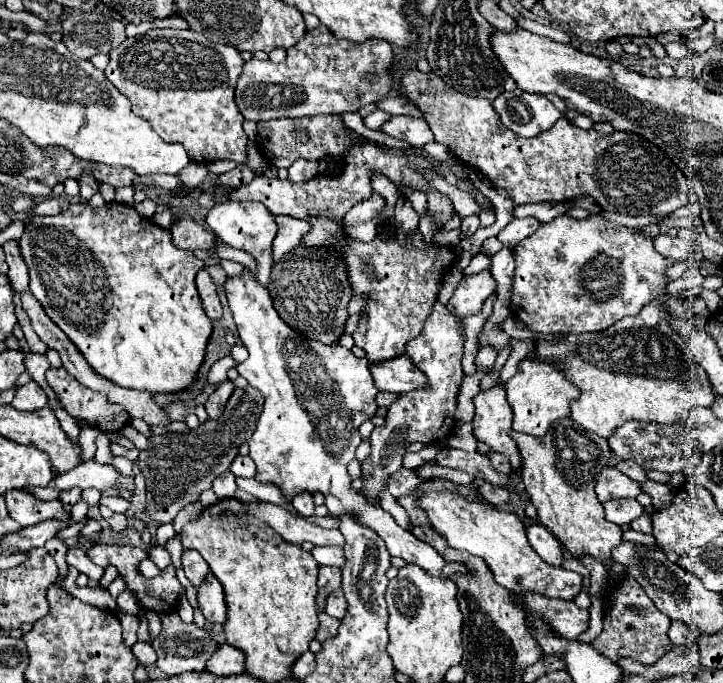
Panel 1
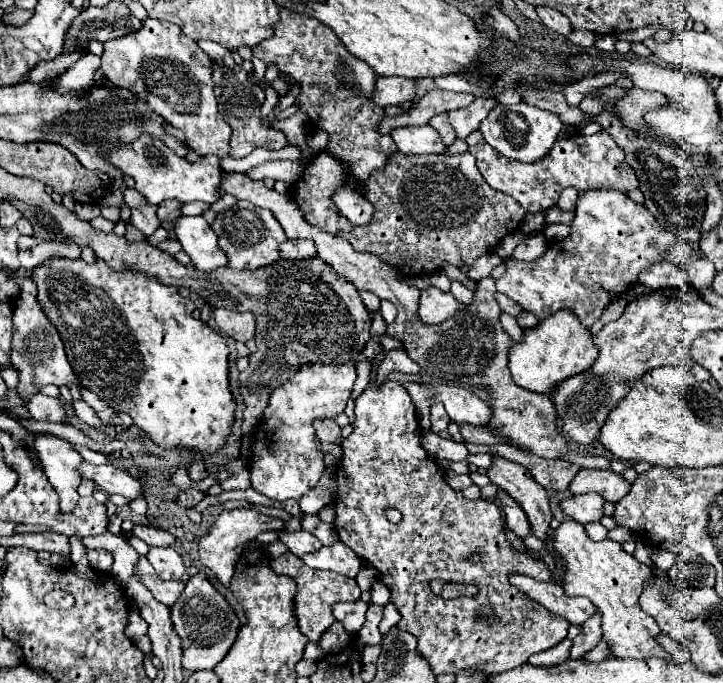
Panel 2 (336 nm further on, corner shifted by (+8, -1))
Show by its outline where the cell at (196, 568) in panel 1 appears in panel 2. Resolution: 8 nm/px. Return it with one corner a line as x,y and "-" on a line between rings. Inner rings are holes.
140,523
134,525
132,535
140,537
150,547
172,547
174,541
176,541
176,537
172,533
160,531
160,529
154,529
154,527
146,527
146,525
140,525

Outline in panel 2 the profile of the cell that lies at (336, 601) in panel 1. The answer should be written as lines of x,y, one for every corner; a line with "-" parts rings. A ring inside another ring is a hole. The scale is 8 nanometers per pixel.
364,601
336,603
336,607
332,607
332,613
334,613
336,621
340,621
350,635
354,635
354,633
358,633
358,629
364,623
366,609
368,609
368,603
364,603

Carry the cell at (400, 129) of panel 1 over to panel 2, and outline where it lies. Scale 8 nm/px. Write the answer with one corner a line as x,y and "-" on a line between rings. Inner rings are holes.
430,125
420,127
398,127
390,131
396,147
404,155
428,155
428,153
444,153
446,145
440,135

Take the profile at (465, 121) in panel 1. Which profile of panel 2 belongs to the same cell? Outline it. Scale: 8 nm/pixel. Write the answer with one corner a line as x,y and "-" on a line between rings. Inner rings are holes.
480,131
470,133
470,153
476,157
478,171
486,179
486,183
502,193
508,193
514,197
526,213
538,213
542,209
548,209
556,205
560,193
566,187
574,187
576,191
592,191
592,189
612,189
630,193
632,189
638,189
638,179
632,167
628,167
624,159
624,151
614,143
614,139
608,135
608,131
596,133
592,137
572,133
572,137
558,139
552,147
552,153
548,153
540,163
520,163
516,159
508,159
500,155
494,147
484,143
484,137

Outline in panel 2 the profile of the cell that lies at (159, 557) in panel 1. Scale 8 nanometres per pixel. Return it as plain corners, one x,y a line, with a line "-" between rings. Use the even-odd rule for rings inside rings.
162,547
150,549
146,557
148,557
150,565
154,567
156,575
160,579
164,579
164,581
180,579
186,573
186,567
184,567
182,557
174,549
170,549
170,547
168,549
162,549

